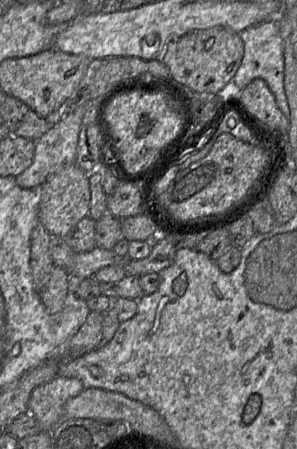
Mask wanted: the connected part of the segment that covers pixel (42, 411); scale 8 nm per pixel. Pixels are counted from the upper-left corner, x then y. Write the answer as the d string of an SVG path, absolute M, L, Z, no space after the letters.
M55 376L51 381L34 388L28 402L28 411L41 425L41 431L50 431L63 418L66 401L84 390L79 378Z

